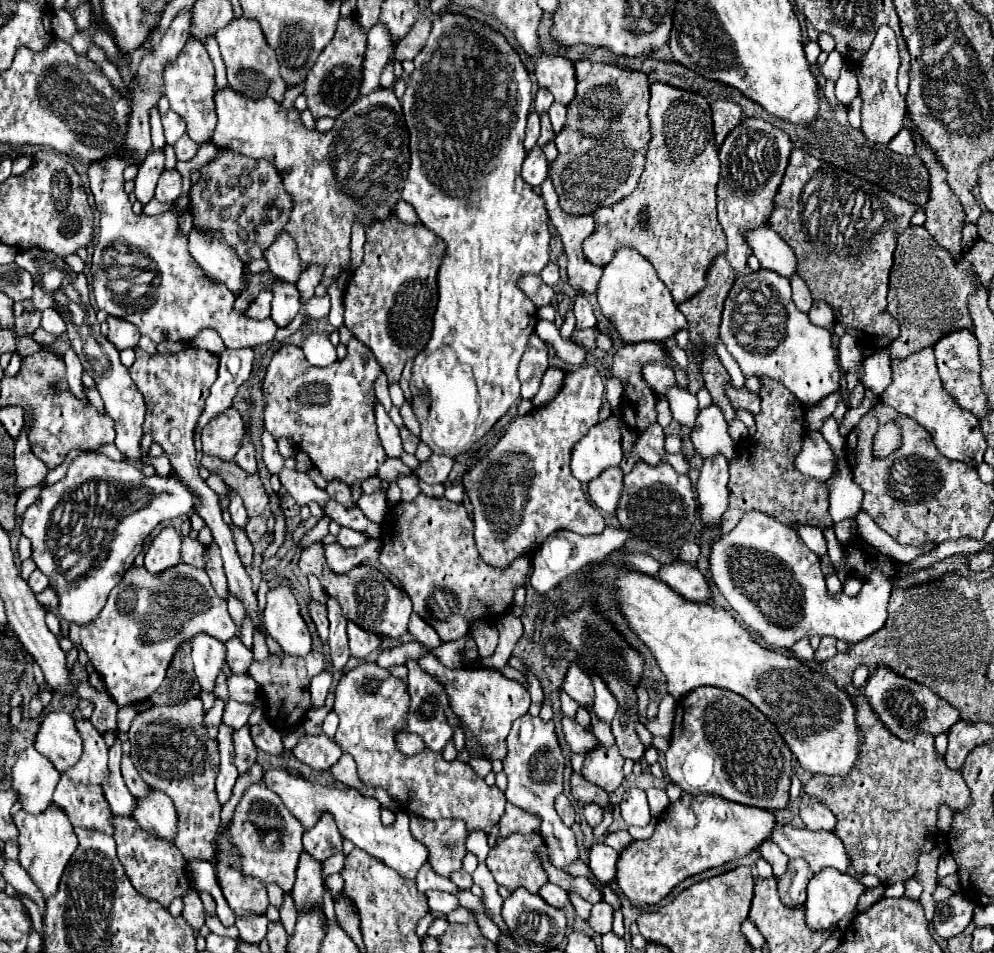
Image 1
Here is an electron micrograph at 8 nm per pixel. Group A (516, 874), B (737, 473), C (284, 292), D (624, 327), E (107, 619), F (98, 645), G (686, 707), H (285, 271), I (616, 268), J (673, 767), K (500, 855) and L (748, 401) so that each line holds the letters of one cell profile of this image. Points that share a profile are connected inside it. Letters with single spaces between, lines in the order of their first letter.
A K
B
C
D I
E F
G J
H
L

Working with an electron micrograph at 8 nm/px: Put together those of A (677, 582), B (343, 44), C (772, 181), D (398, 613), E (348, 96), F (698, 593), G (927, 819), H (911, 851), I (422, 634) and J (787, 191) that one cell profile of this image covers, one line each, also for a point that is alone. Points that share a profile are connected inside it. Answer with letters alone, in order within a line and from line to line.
A F
B E
C
D
G H
I
J

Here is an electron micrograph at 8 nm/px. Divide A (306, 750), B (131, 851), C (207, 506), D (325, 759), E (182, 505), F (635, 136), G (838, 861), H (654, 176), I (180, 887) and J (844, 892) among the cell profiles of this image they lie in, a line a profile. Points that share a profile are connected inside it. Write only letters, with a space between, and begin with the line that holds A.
A D
B I
C
E
F
G
H
J

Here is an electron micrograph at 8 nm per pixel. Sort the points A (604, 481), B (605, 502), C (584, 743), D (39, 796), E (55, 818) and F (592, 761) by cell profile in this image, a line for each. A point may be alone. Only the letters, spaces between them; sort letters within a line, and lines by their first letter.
A B
C
D
E
F

